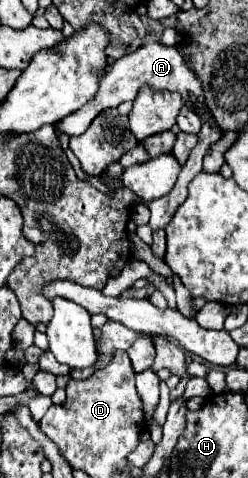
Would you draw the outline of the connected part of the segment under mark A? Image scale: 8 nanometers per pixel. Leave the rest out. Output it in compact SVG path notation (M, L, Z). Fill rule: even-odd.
M158 41L154 43L146 43L140 49L136 49L134 53L128 53L124 57L120 57L118 61L114 61L114 67L110 67L110 71L100 79L100 91L96 93L96 97L92 101L88 101L84 107L80 107L80 111L68 115L68 119L62 119L60 123L56 123L56 129L68 137L80 135L84 133L92 119L104 111L104 109L112 109L118 107L124 101L134 101L138 91L142 87L150 87L154 91L158 89L168 89L168 91L178 91L182 93L184 103L190 107L190 93L194 93L198 97L198 101L204 105L204 97L202 97L202 83L196 77L196 73L186 65L186 59L182 57L182 53L176 47L164 47Z

